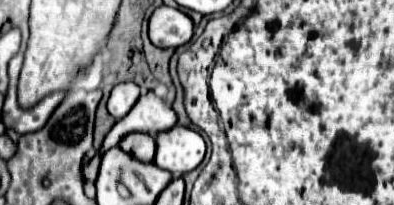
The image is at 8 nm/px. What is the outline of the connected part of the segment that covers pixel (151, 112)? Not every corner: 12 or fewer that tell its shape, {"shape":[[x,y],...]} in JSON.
{"shape":[[152,90],[108,132],[102,150],[130,132],[156,136],[176,112]]}

